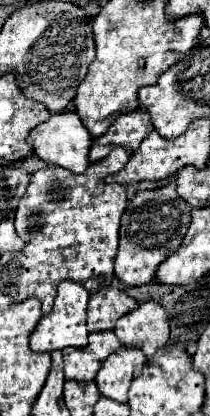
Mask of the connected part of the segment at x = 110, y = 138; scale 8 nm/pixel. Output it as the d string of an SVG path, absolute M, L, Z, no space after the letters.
M145 109L123 113L111 123L105 135L93 141L93 147L89 151L89 161L103 159L113 149L113 145L121 145L129 151L135 151L141 145L143 137L147 137L147 133L151 131L153 131L151 115Z

